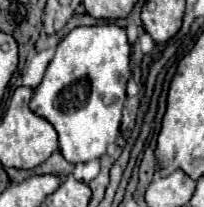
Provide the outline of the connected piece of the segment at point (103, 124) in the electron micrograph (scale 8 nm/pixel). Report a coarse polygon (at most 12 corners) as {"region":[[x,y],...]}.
{"region":[[115,24],[57,46],[29,108],[71,164],[119,134],[129,42]]}

